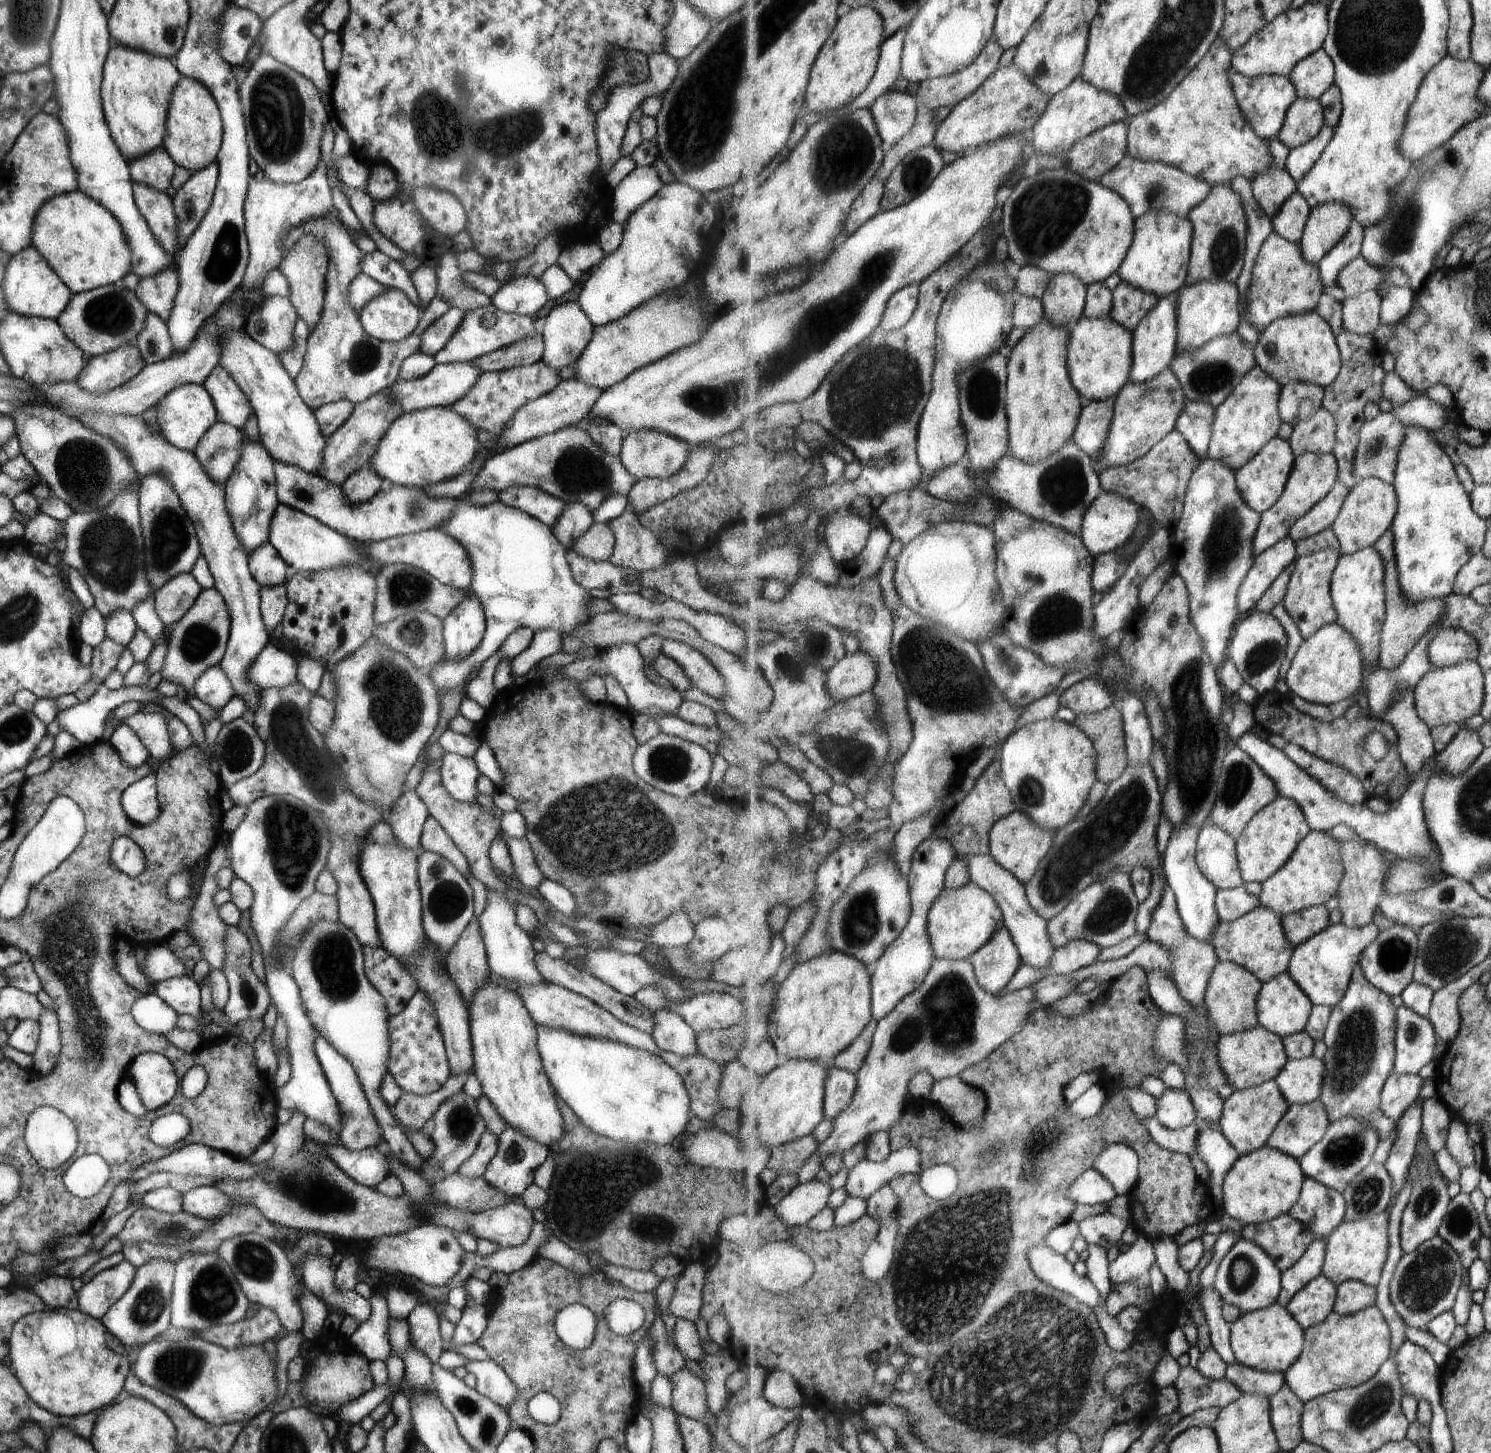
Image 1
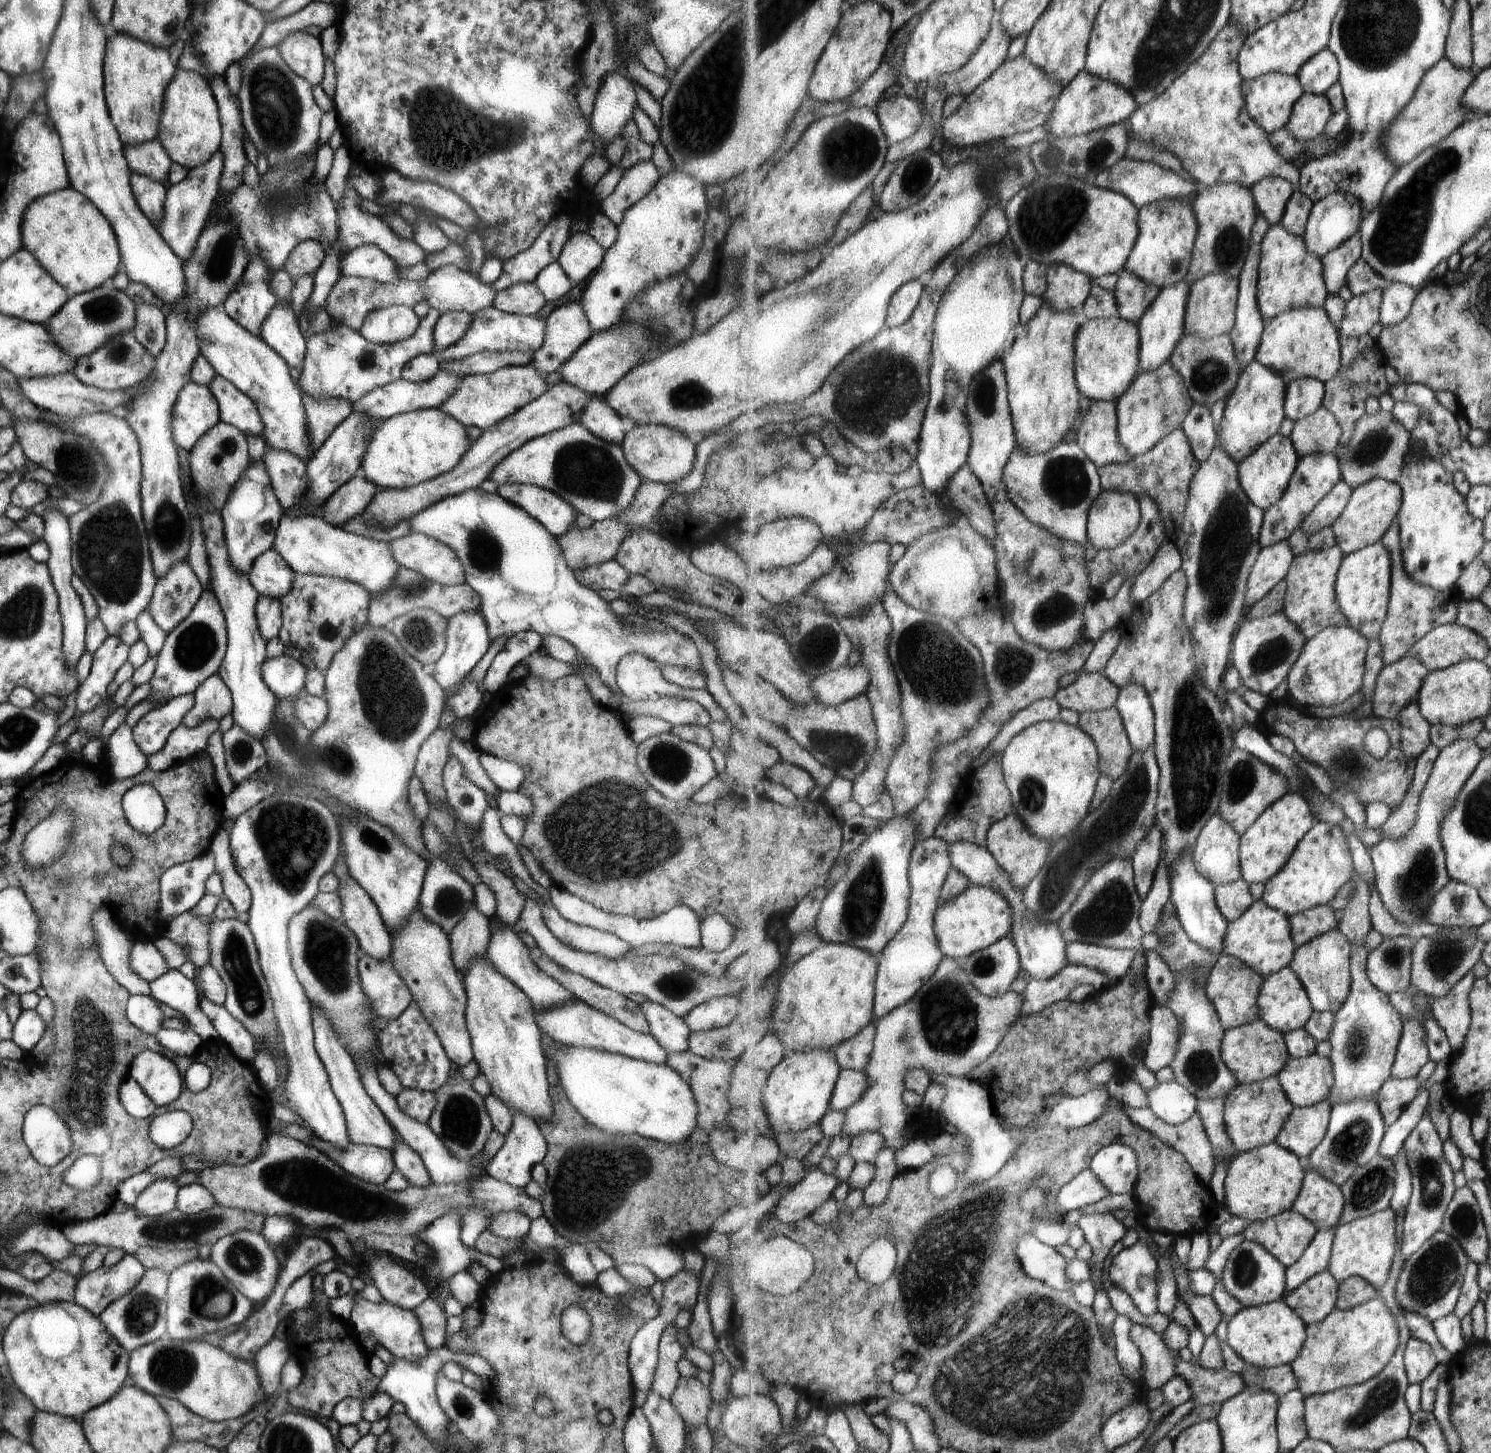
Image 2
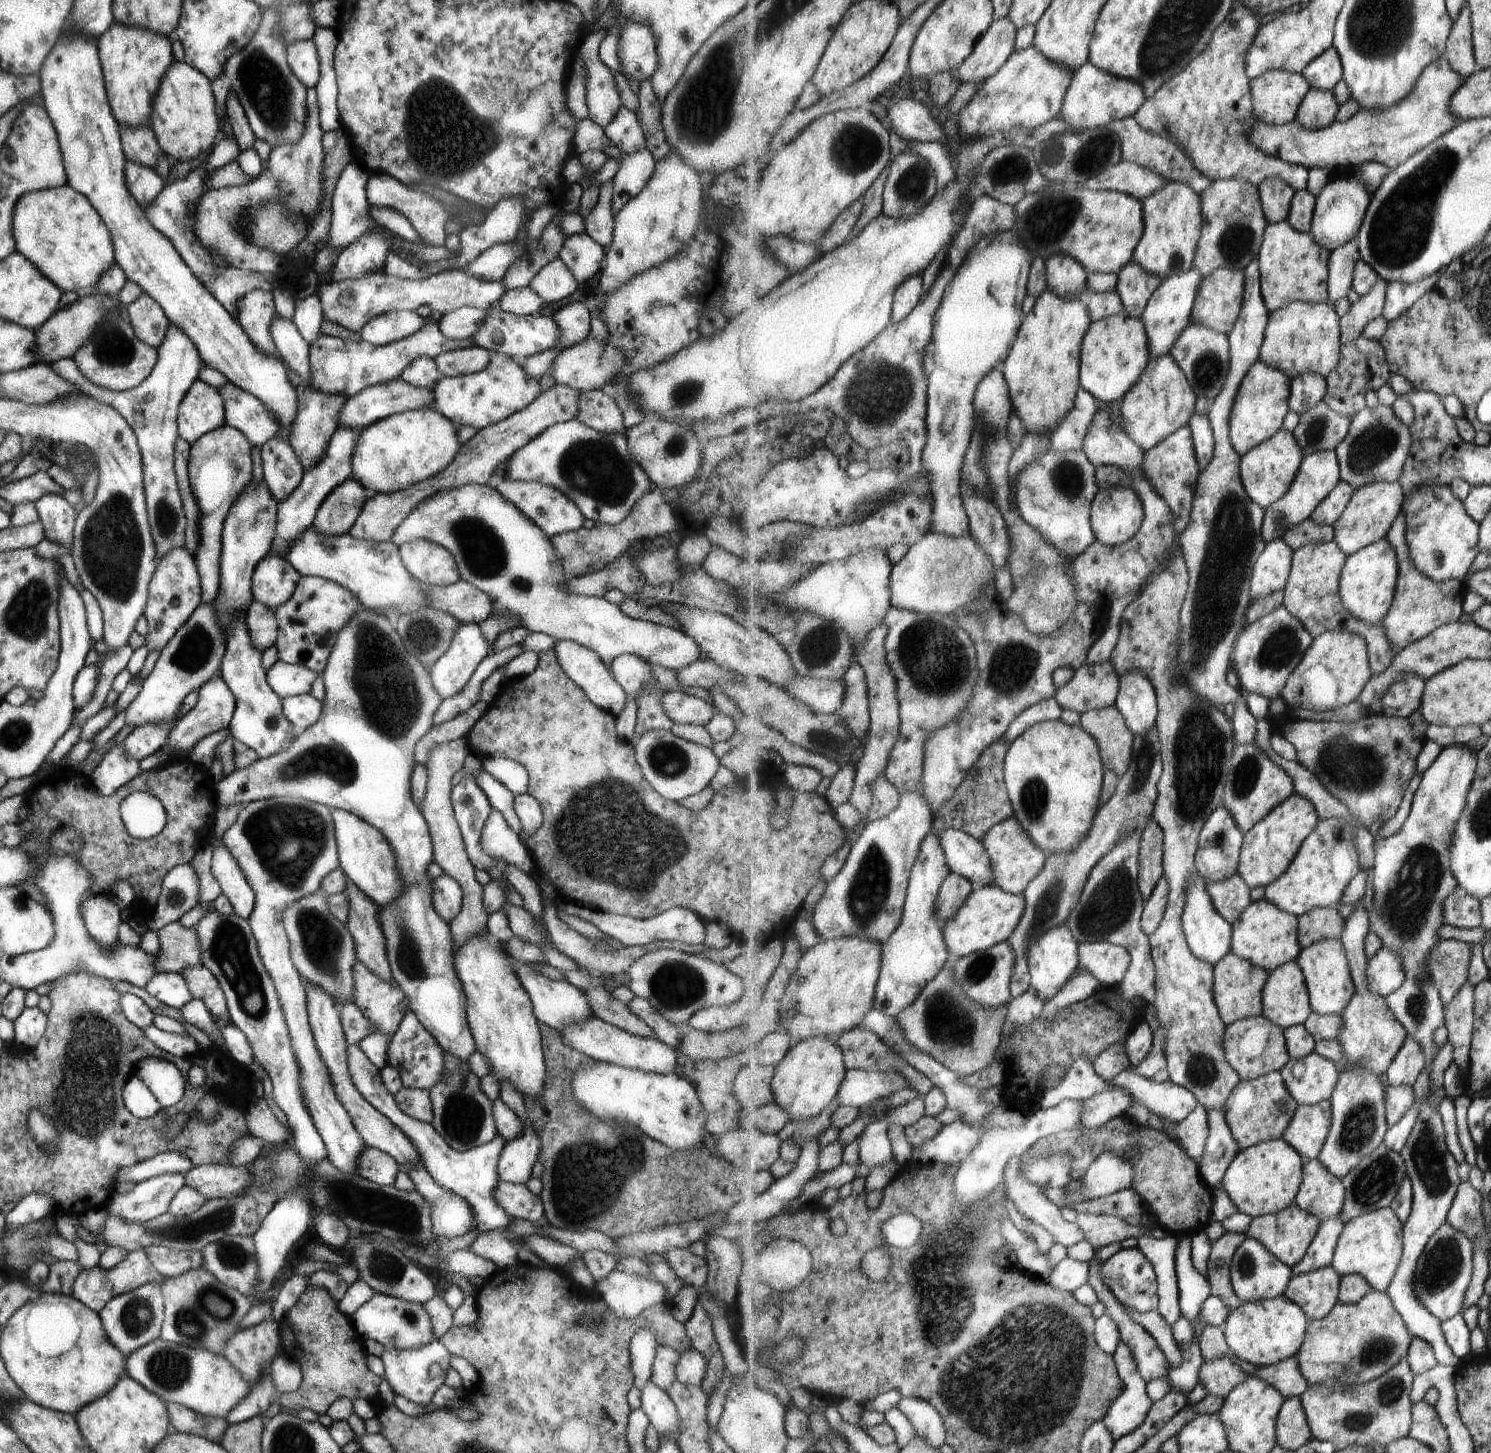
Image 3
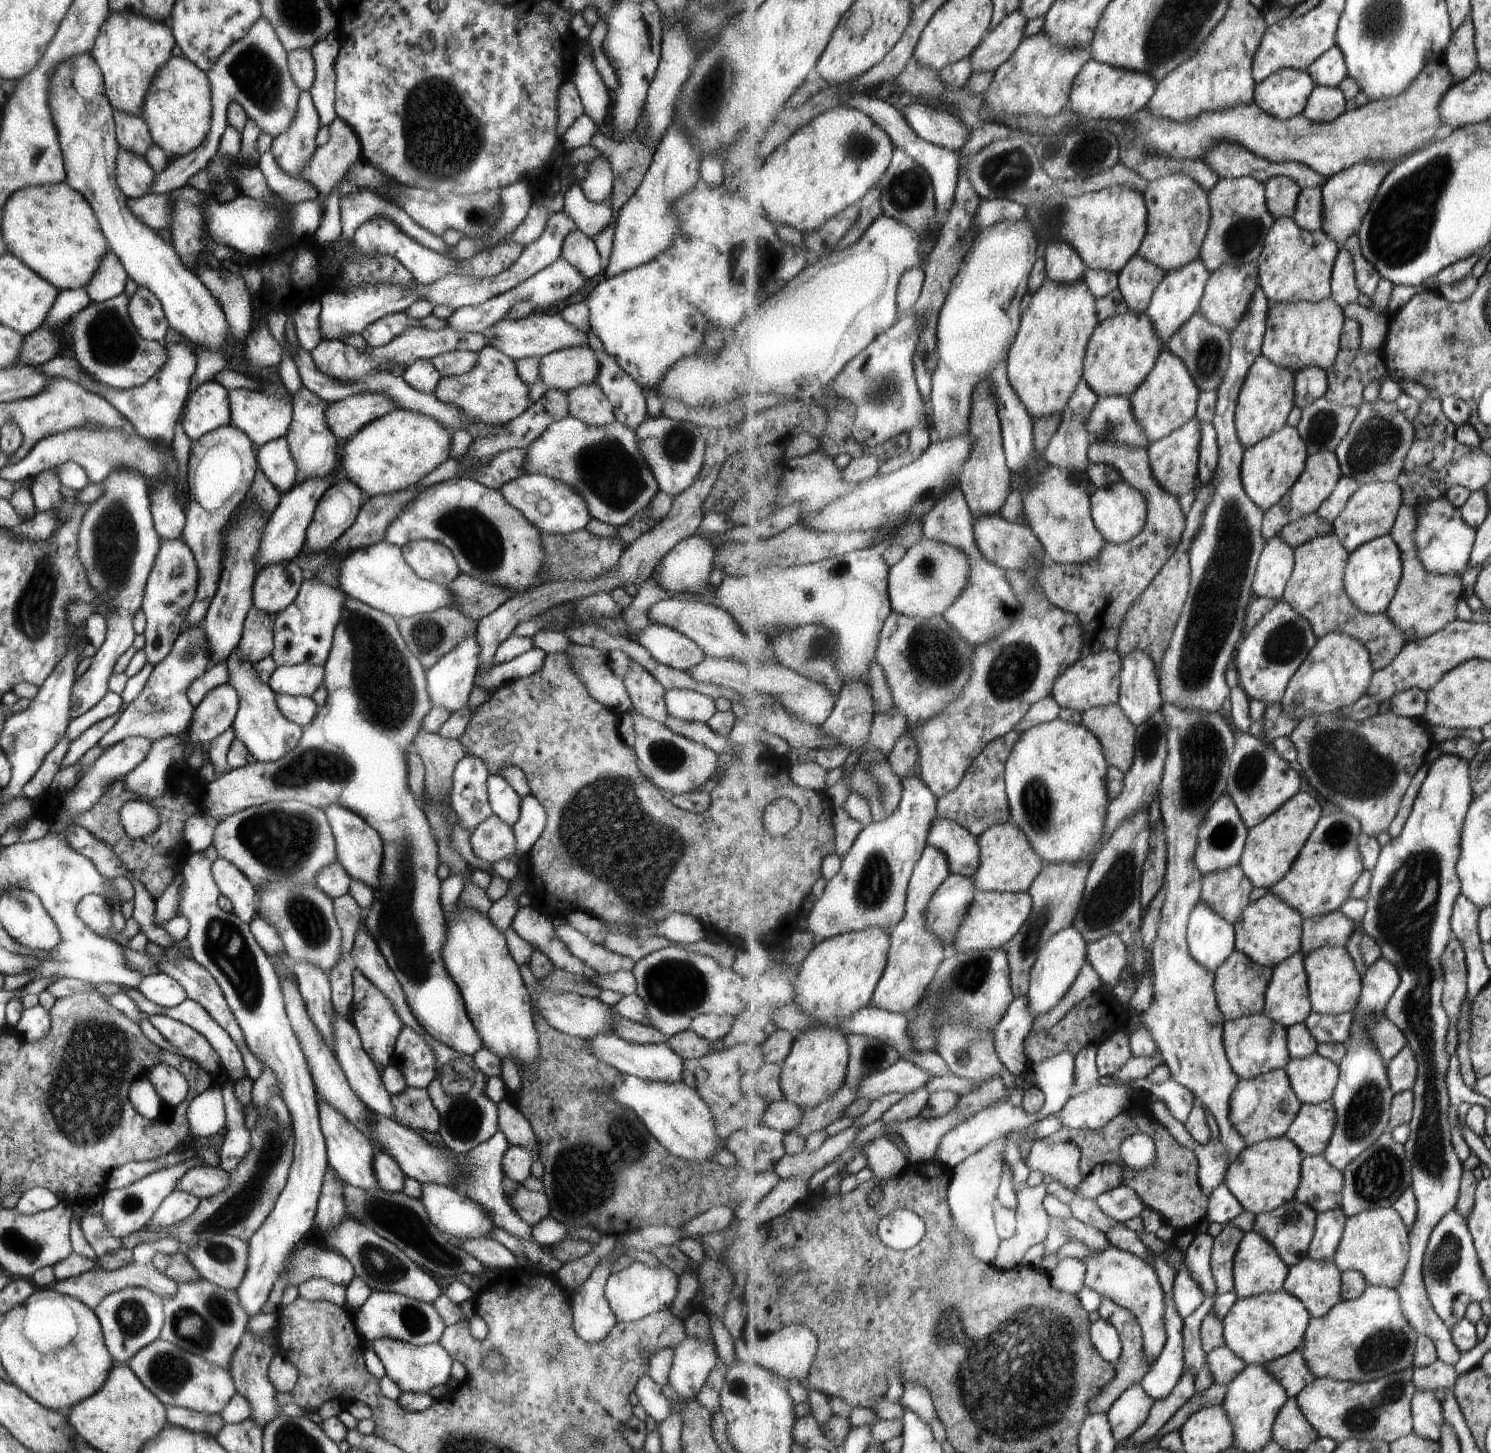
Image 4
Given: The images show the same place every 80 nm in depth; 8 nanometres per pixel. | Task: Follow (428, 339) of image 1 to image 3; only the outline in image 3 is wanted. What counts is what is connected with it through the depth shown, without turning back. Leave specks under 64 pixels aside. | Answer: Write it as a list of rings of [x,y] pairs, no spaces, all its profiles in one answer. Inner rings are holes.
[[[459,307],[458,309],[453,309],[452,311],[442,314],[442,317],[439,317],[437,322],[438,331],[446,339],[466,339],[471,337],[472,334],[477,330],[477,327],[483,322],[485,313],[488,313],[489,309],[485,311],[477,310],[471,307]]]

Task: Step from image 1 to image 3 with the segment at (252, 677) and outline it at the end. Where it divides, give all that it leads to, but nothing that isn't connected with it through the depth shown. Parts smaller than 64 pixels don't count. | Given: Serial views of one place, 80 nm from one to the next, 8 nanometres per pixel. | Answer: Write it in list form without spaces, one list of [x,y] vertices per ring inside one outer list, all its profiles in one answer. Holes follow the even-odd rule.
[[[279,659],[264,673],[269,688],[281,698],[307,694],[312,680],[318,675],[303,665]]]

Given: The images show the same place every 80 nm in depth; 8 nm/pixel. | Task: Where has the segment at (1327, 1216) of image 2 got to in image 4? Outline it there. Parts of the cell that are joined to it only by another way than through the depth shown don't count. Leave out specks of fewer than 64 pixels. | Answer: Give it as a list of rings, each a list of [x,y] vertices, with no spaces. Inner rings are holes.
[[[1309,1155],[1302,1162],[1302,1179],[1296,1199],[1318,1213],[1341,1209],[1344,1201],[1344,1173],[1323,1155]]]

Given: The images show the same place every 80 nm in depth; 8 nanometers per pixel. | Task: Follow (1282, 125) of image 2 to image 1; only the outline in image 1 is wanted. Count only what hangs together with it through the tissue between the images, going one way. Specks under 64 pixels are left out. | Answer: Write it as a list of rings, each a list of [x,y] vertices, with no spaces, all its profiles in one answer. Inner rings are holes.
[[[1235,68],[1229,69],[1228,74],[1231,75],[1232,87],[1236,92],[1241,112],[1252,124],[1253,130],[1267,140],[1277,137],[1284,128],[1288,110],[1298,99],[1295,83],[1285,75],[1263,75],[1251,78],[1237,72]]]

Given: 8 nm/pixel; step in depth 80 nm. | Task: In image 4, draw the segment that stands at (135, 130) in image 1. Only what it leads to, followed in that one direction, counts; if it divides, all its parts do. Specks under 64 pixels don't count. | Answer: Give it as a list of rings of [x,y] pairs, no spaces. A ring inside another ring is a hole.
[[[128,11],[108,14],[89,54],[99,67],[104,93],[113,109],[141,116],[144,96],[148,92],[153,75],[169,60],[174,44],[169,23],[151,21]]]

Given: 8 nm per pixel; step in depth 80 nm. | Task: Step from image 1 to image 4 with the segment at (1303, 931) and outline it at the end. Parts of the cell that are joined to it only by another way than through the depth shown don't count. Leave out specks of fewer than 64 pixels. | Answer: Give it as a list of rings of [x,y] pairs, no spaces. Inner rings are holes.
[[[1339,910],[1308,918],[1303,925],[1302,951],[1308,955],[1325,945],[1339,945],[1346,948],[1353,931],[1357,928],[1359,928],[1357,923]]]

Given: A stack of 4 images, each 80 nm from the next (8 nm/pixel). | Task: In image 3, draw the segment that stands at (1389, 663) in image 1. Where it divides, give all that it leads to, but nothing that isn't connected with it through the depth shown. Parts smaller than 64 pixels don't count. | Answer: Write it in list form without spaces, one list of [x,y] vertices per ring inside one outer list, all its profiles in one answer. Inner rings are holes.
[[[1405,513],[1396,518],[1392,529],[1388,531],[1387,540],[1395,547],[1400,568],[1400,577],[1396,586],[1396,596],[1392,608],[1385,617],[1383,628],[1388,639],[1392,642],[1392,649],[1397,656],[1411,643],[1429,636],[1437,627],[1464,620],[1463,597],[1466,586],[1460,580],[1446,580],[1438,583],[1419,572],[1411,558],[1409,558],[1409,545],[1406,541]]]

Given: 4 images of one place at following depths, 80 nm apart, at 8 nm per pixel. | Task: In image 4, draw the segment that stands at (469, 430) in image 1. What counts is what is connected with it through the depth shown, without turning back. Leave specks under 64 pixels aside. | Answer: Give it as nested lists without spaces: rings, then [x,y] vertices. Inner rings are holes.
[[[397,407],[368,422],[345,440],[340,460],[343,477],[358,486],[364,496],[397,492],[413,487],[447,460],[450,444],[451,431],[437,419]]]

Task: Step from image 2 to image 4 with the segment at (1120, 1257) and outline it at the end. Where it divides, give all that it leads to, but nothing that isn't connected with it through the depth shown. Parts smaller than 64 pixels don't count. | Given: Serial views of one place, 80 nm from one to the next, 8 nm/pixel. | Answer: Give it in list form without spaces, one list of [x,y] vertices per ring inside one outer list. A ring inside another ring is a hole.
[[[1069,1241],[1057,1250],[1057,1264],[1065,1257],[1073,1257],[1085,1261],[1088,1268],[1085,1284],[1090,1289],[1100,1292],[1103,1297],[1114,1300],[1119,1306],[1130,1310],[1142,1326],[1146,1353],[1156,1362],[1165,1348],[1167,1337],[1164,1321],[1165,1293],[1160,1278],[1153,1265],[1139,1255],[1110,1246],[1102,1254],[1095,1254],[1080,1242]]]

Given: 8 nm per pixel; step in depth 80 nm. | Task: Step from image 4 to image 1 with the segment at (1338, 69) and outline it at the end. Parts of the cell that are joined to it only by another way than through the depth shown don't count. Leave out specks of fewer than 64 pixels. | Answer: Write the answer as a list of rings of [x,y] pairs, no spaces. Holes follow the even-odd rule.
[[[1325,49],[1304,58],[1289,78],[1295,83],[1299,99],[1320,99],[1336,82],[1336,66]]]

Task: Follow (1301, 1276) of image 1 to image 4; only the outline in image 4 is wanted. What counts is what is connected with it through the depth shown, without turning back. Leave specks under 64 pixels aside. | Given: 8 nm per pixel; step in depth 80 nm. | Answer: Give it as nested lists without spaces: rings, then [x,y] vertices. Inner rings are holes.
[[[1333,1209],[1327,1213],[1318,1213],[1316,1233],[1307,1257],[1319,1262],[1333,1261],[1344,1236],[1347,1222],[1348,1217],[1343,1209]]]

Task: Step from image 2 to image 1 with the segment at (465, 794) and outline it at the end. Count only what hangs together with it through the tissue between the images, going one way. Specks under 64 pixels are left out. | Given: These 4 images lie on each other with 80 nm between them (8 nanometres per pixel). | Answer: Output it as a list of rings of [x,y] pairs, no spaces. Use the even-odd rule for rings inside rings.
[[[445,752],[438,773],[442,786],[456,801],[476,803],[475,781],[479,772],[474,759],[457,753]]]

